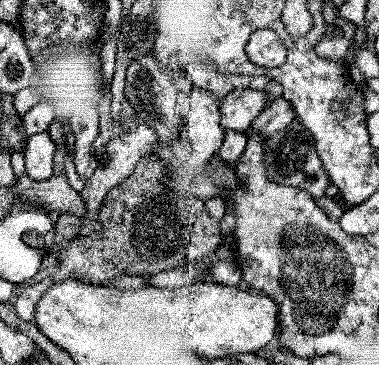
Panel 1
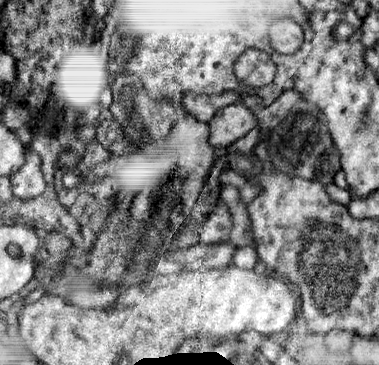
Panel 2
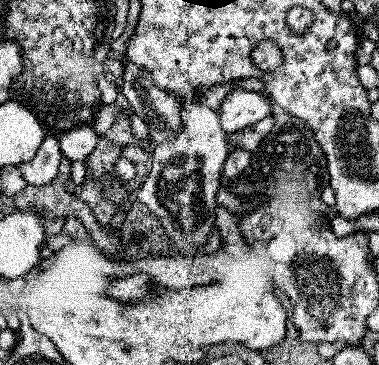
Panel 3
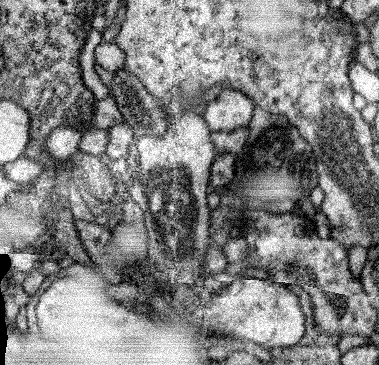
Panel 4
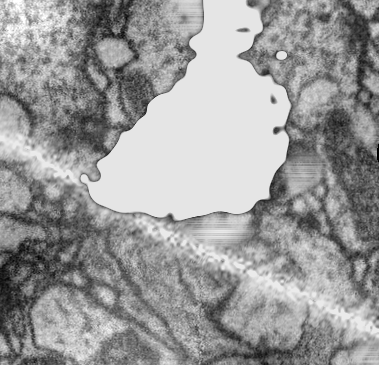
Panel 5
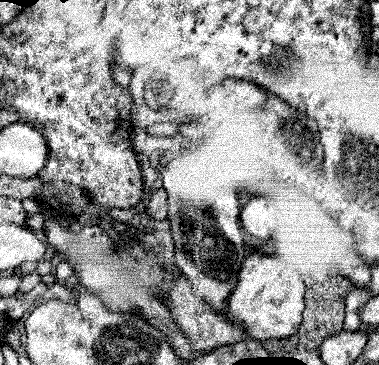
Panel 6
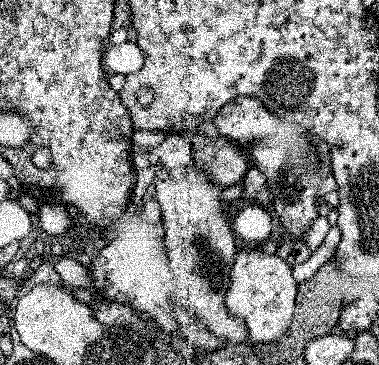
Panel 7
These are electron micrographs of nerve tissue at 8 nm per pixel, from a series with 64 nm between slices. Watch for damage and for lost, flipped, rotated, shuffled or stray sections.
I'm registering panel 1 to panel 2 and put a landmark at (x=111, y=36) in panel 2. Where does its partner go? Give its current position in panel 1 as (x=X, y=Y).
(x=123, y=20)

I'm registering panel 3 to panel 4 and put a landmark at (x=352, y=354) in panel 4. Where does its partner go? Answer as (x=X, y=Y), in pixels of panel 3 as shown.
(x=338, y=353)

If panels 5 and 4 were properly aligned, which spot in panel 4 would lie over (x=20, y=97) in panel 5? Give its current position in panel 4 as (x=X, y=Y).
(x=17, y=100)

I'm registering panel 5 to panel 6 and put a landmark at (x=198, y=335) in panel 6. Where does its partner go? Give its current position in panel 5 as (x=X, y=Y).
(x=198, y=346)

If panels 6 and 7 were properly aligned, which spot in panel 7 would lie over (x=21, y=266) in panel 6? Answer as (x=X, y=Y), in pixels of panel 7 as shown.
(x=13, y=245)

